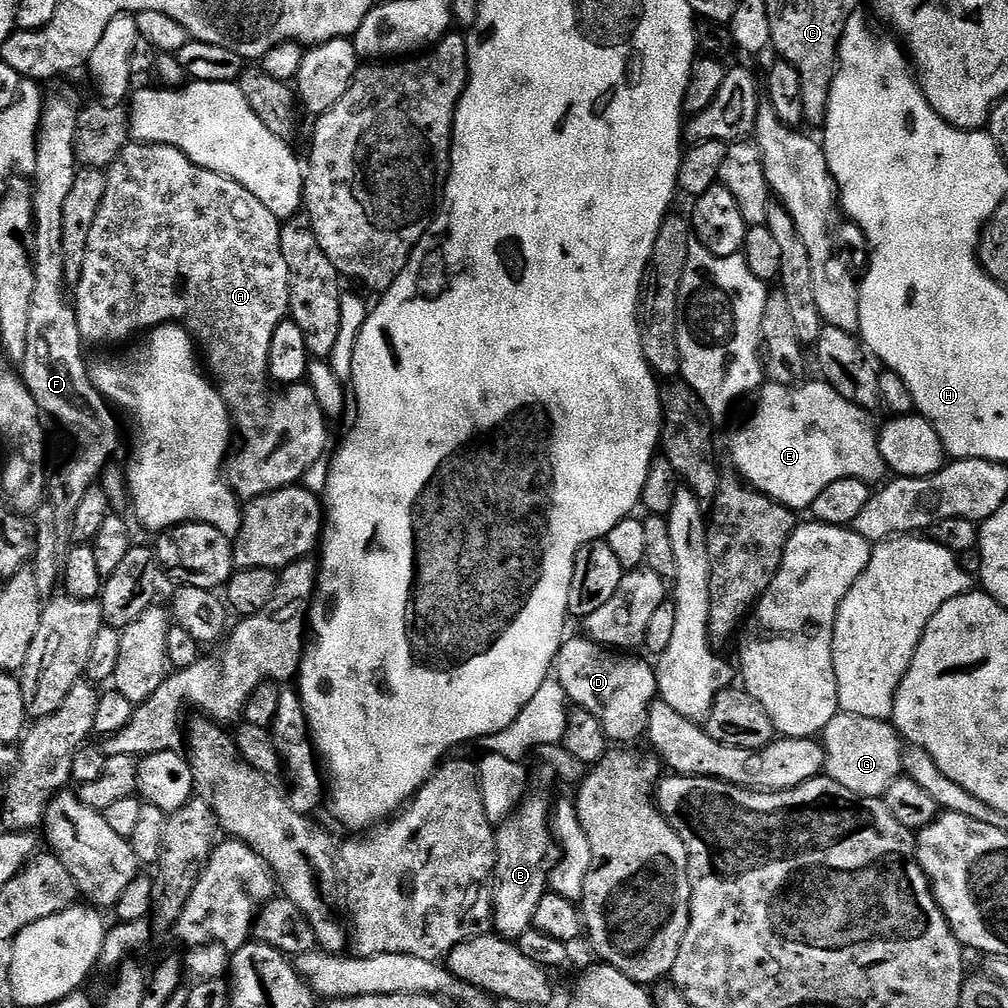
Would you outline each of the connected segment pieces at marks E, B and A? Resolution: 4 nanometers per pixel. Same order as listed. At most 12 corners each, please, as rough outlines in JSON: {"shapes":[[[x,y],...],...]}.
{"shapes":[[[823,378],[770,384],[732,436],[739,479],[808,510],[885,479],[878,428]],[[550,804],[496,828],[492,927],[513,942],[550,888]],[[129,142],[74,285],[89,345],[188,329],[244,502],[299,485],[330,424],[277,390],[277,220]]]}

